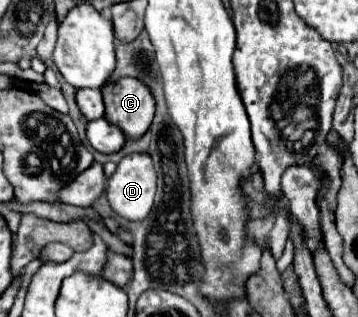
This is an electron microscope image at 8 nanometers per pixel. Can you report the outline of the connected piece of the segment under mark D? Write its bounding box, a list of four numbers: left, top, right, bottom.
[107,154,157,222]

